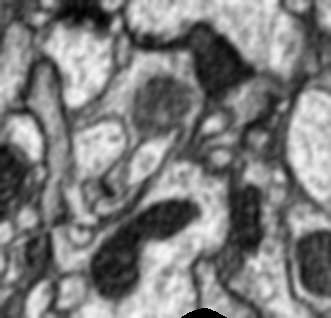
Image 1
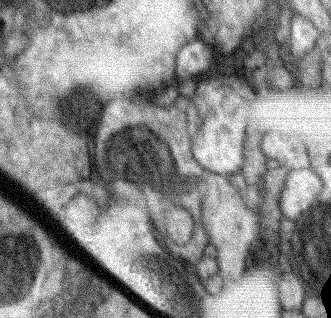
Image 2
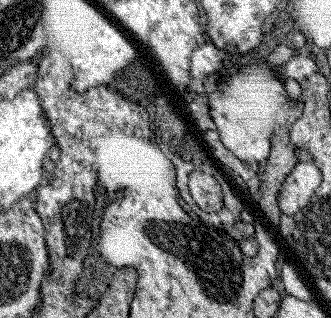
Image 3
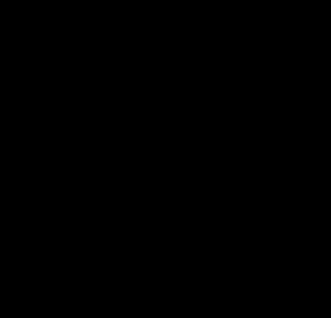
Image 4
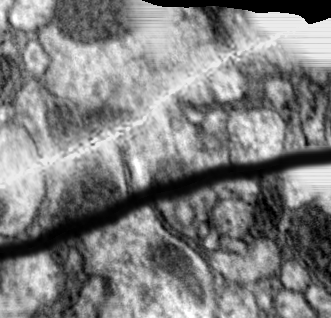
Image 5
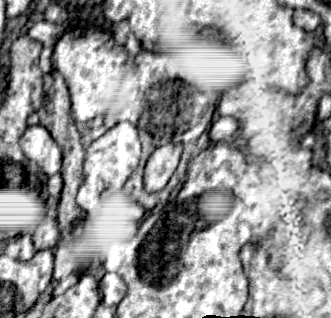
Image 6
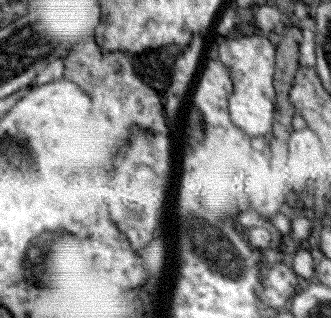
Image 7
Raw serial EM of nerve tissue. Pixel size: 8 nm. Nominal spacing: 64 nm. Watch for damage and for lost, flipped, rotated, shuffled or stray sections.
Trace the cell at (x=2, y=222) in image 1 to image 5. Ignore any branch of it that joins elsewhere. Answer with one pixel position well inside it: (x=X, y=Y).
(x=328, y=309)

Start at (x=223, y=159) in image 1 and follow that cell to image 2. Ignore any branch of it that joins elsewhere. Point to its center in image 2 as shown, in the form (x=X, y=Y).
(x=83, y=213)

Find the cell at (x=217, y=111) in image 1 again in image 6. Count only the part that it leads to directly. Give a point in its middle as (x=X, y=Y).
(x=224, y=127)

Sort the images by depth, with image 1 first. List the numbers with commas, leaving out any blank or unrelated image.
1, 6, 3, 2, 7, 5

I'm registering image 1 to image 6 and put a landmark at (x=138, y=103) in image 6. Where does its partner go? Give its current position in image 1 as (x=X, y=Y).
(x=127, y=96)

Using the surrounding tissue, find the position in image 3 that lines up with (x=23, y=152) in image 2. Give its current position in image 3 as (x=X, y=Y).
(x=82, y=118)

